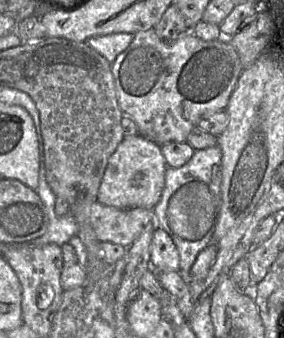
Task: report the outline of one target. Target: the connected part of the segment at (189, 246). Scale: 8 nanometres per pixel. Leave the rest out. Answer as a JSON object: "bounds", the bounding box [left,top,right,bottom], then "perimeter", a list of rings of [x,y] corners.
{"bounds":[153,146,222,280],"perimeter":[[[218,146],[195,150],[191,159],[179,168],[168,167],[159,202],[153,208],[155,227],[160,227],[173,240],[180,256],[179,272],[188,280],[198,253],[213,242],[220,213],[222,152]]]}

